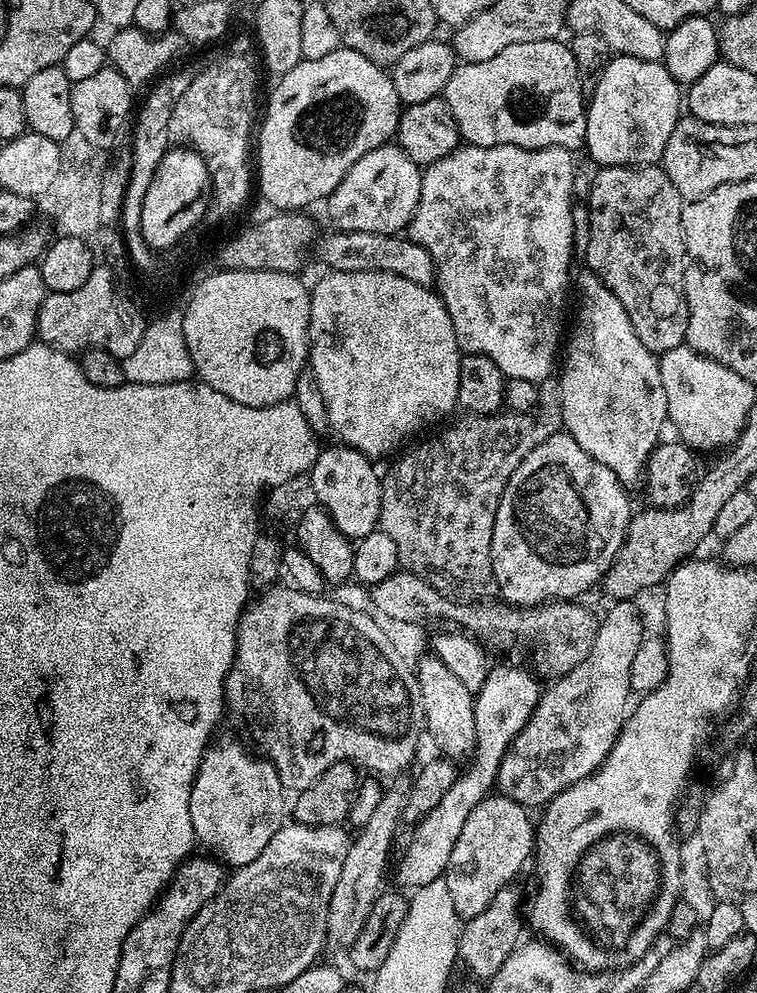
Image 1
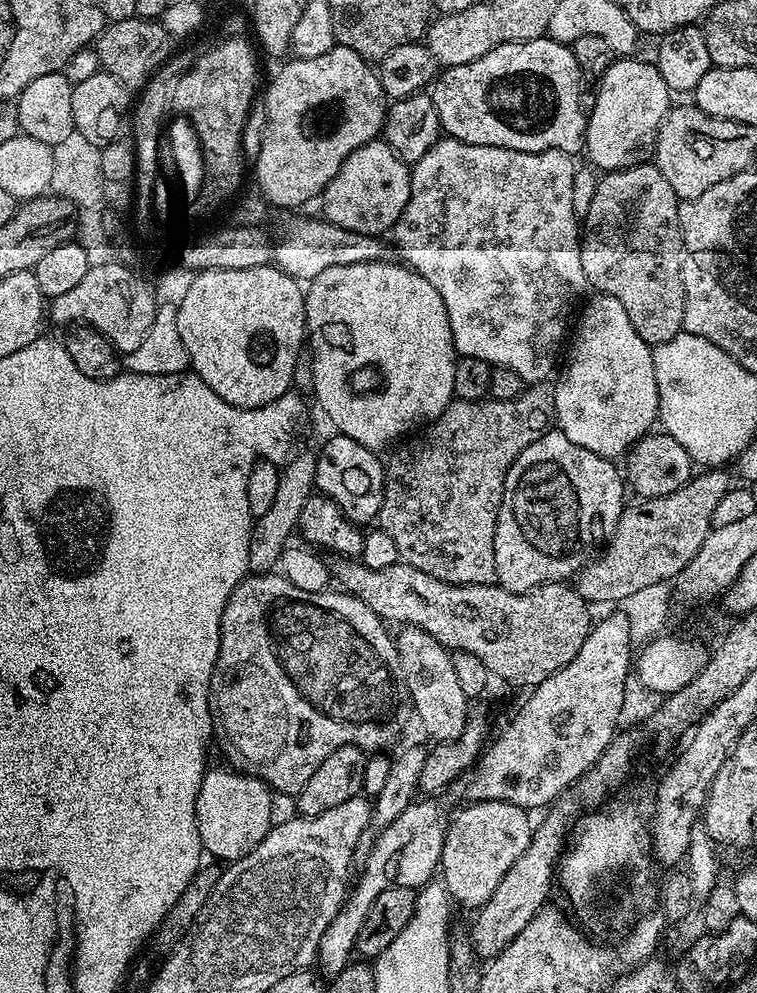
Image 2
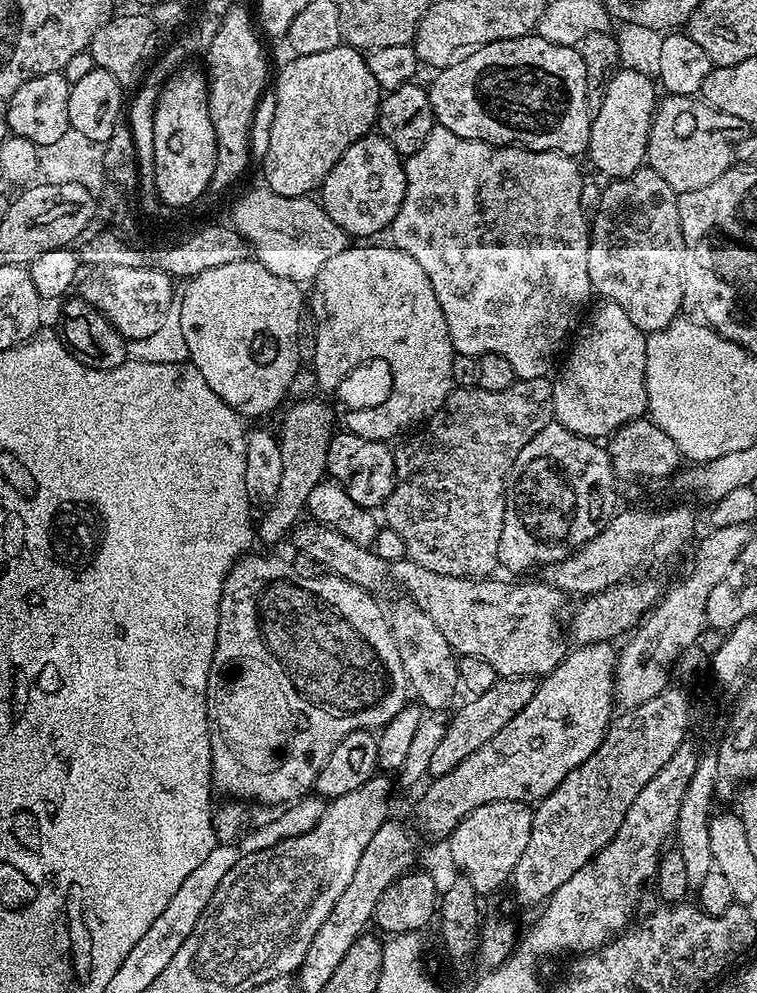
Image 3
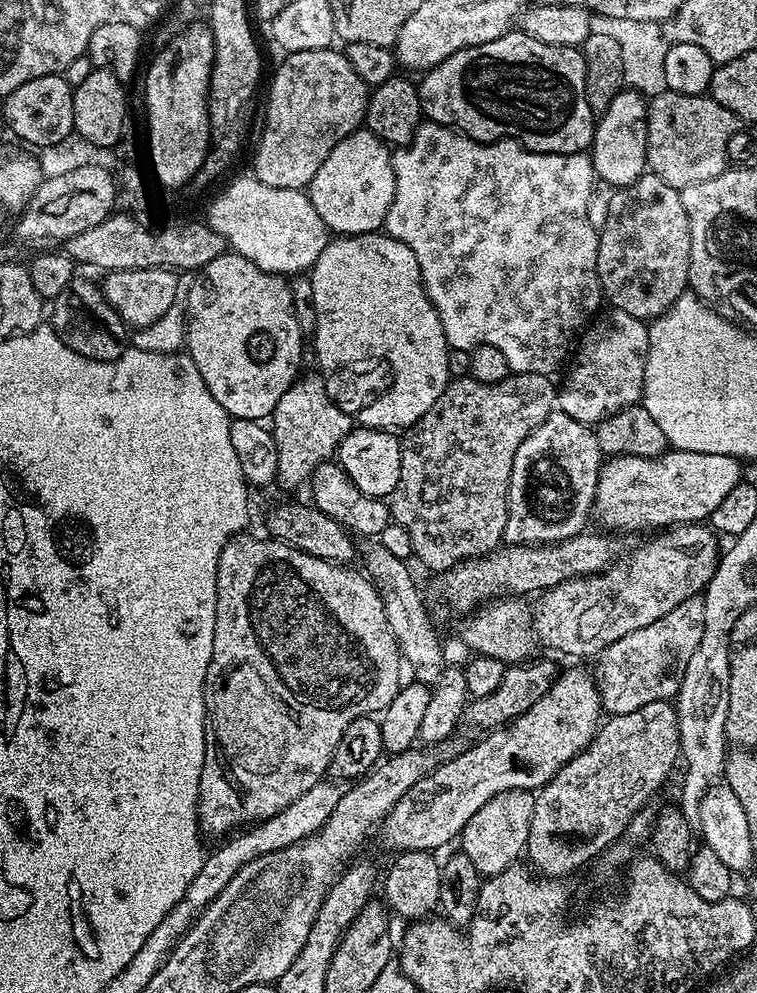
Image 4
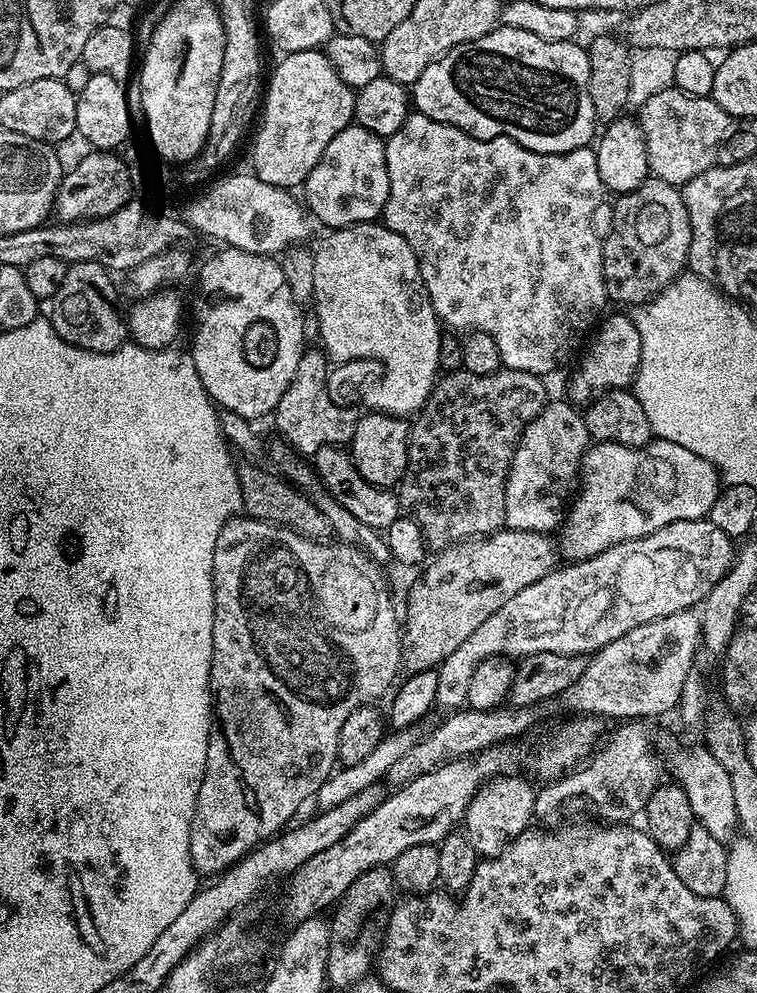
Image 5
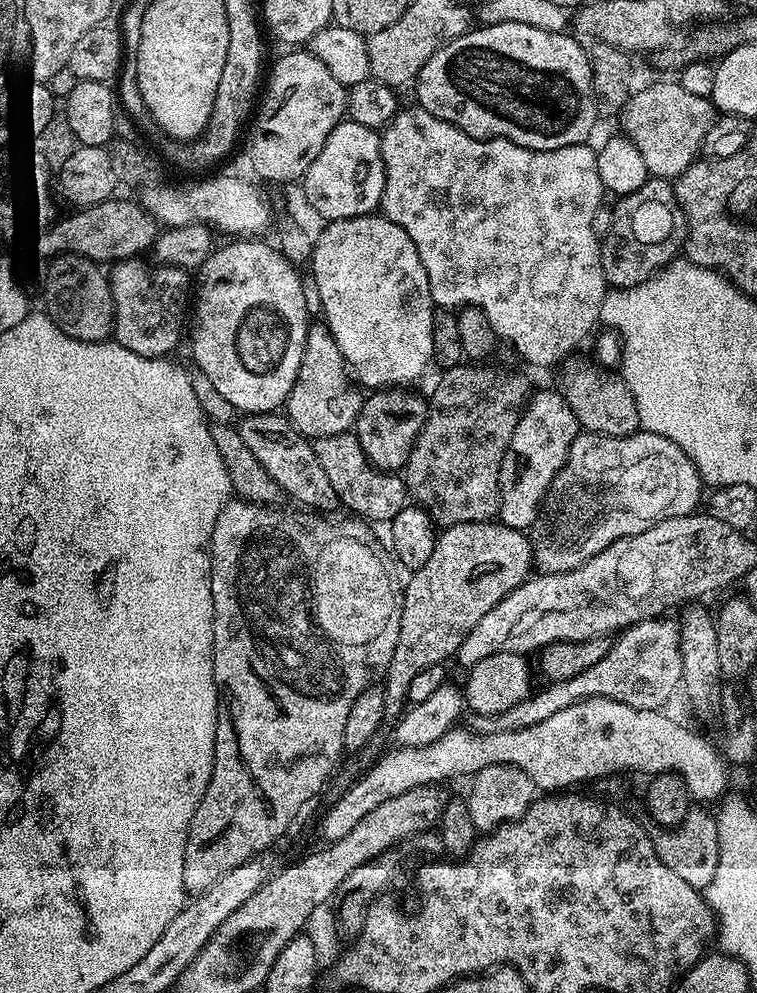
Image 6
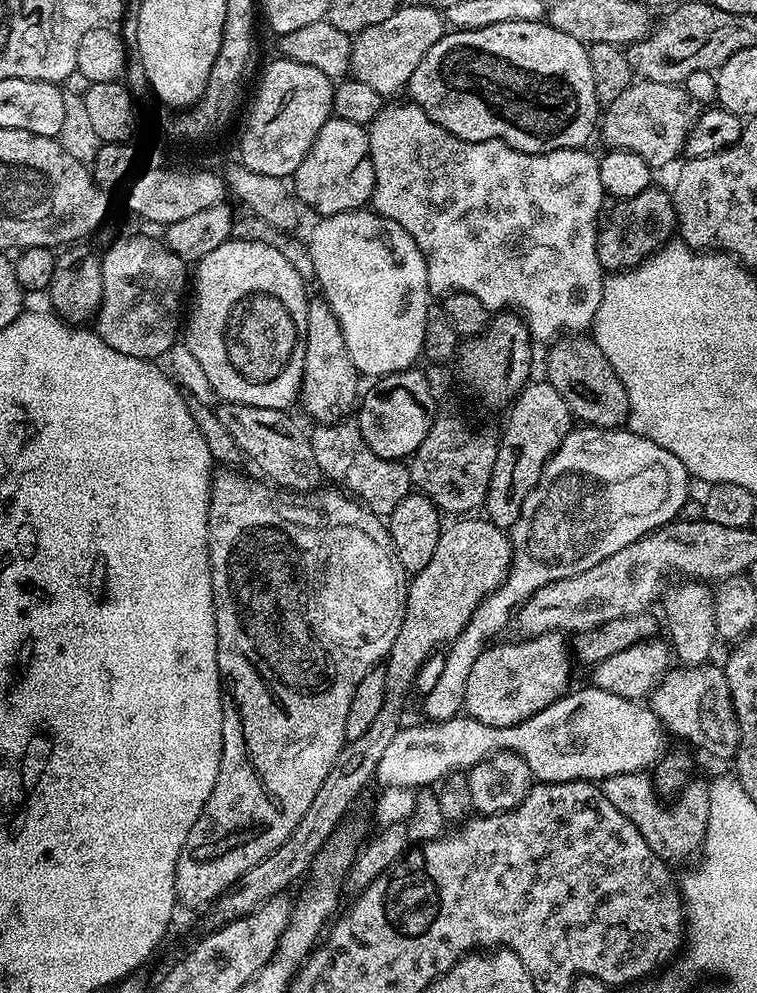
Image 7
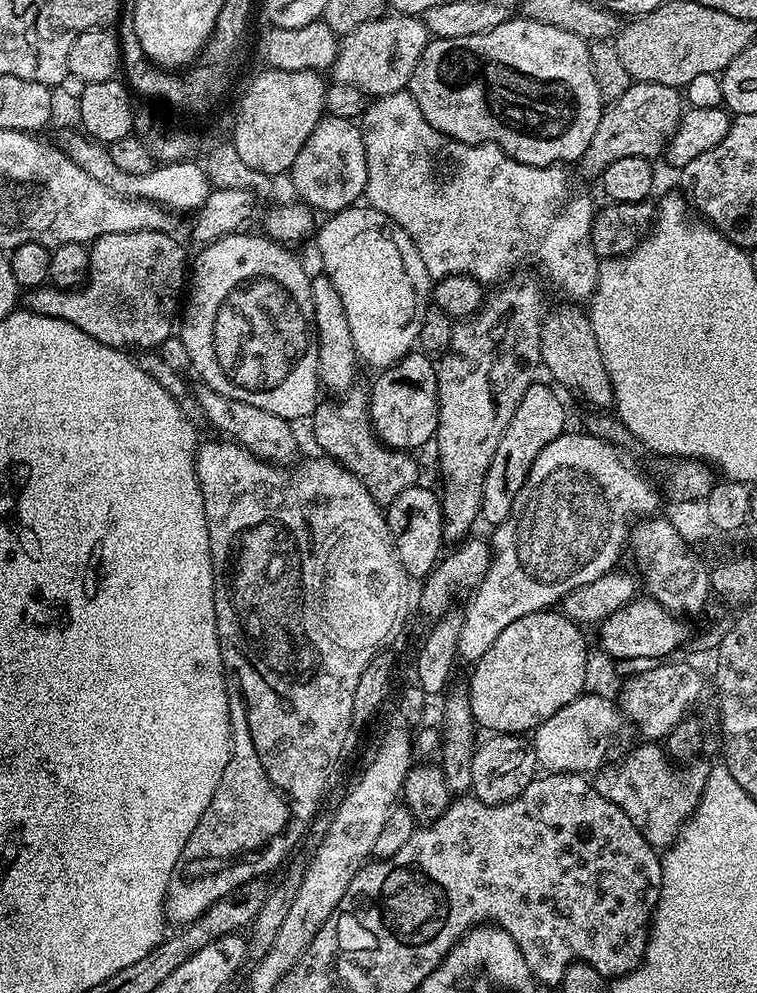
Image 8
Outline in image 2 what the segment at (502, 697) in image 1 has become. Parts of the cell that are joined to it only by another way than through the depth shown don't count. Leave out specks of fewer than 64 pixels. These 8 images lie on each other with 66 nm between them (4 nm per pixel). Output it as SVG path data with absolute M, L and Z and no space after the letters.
M420 798L406 806L406 810L402 810L402 814L398 814L398 818L390 822L390 826L379 829L377 836L380 837L372 844L372 849L364 860L364 869L361 870L360 877L357 880L355 877L343 906L338 910L338 914L334 914L330 926L326 926L326 934L322 934L316 960L318 965L320 964L319 971L325 977L336 976L348 967L356 952L356 939L366 922L366 914L370 914L370 906L374 898L382 894L382 890L401 882L406 882L409 888L420 890L435 877L432 875L437 875L442 858L442 846L450 823L447 812L447 806L439 804L436 798Z

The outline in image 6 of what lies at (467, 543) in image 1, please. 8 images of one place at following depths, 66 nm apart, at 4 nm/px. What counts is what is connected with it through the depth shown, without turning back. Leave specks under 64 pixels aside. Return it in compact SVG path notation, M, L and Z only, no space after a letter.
M465 362L459 368L439 373L440 381L433 386L428 400L428 417L402 469L409 497L440 526L482 524L491 521L500 510L502 458L506 458L510 438L514 438L514 430L534 388L520 372L499 372L488 367L492 366L473 366Z

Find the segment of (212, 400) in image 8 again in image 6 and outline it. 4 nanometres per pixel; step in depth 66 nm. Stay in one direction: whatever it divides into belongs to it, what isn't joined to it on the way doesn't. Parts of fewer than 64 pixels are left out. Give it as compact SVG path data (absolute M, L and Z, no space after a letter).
M253 413L239 423L240 437L249 446L258 462L266 469L266 474L277 483L285 497L297 500L316 512L341 511L342 505L338 494L334 494L334 486L326 470L322 470L322 462L318 462L313 441L309 440L288 421L287 415L271 413Z

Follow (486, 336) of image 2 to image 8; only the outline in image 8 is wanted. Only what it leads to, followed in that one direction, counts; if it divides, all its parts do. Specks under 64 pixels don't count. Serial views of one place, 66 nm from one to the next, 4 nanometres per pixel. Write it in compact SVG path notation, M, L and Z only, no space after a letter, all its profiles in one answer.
M407 90L375 97L358 123L366 146L367 203L410 234L433 281L466 274L488 286L503 281L523 265L523 260L533 256L549 282L560 287L568 299L565 301L591 301L601 265L592 245L592 222L598 208L588 196L572 196L568 200L567 167L530 166L510 158L497 144L467 144L444 136L426 122L418 102Z

